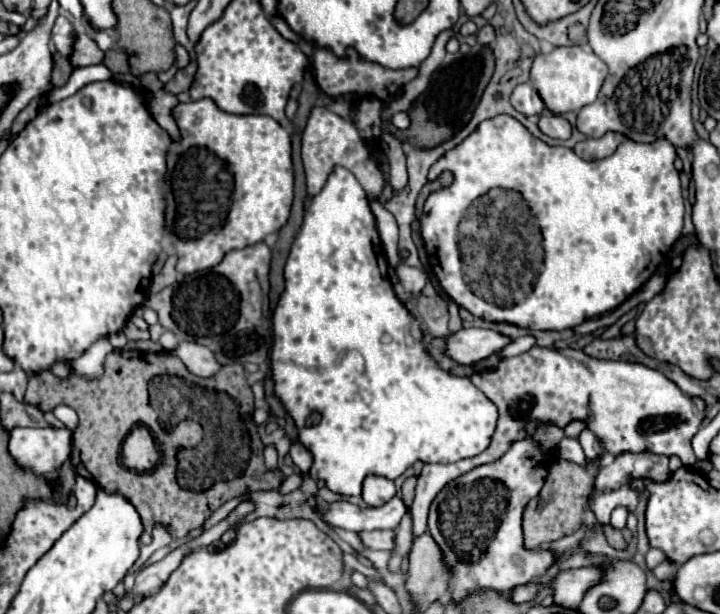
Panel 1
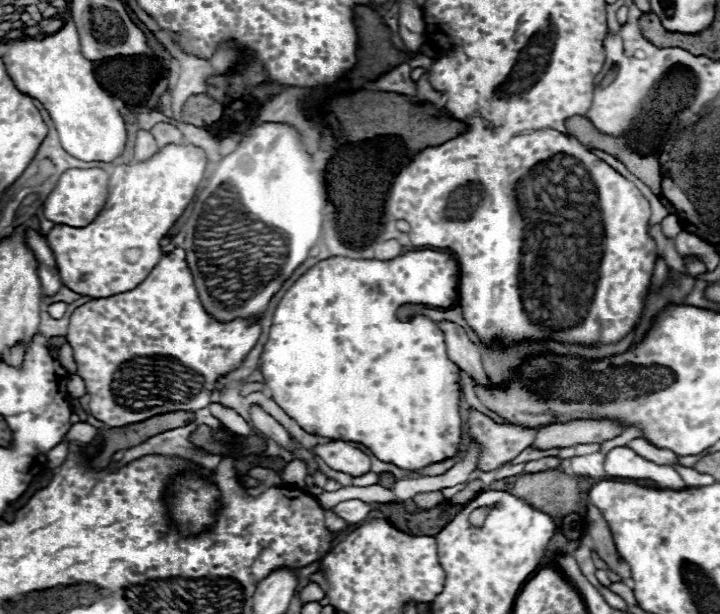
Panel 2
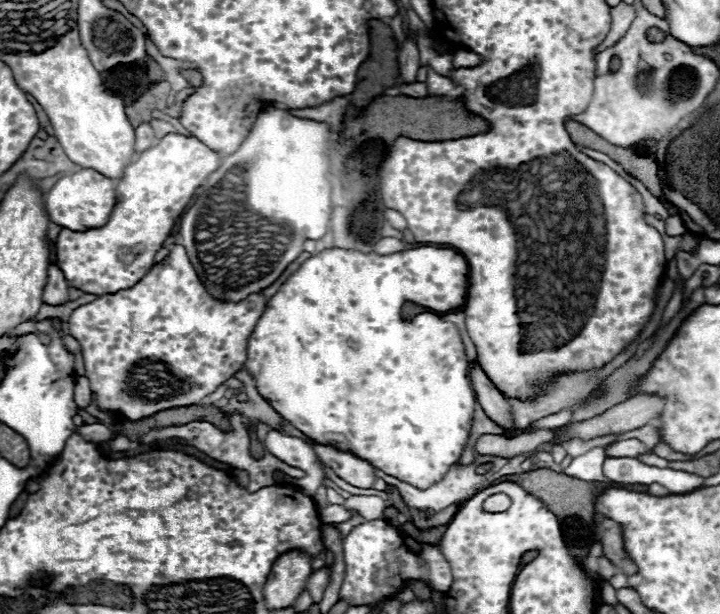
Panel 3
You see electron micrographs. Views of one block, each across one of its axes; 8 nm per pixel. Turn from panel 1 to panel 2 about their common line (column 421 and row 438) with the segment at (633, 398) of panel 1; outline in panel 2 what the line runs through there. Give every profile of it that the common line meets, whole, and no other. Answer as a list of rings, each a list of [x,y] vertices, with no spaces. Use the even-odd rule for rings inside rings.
[[[470,410],[468,426],[472,438],[484,444],[482,458],[478,462],[480,470],[494,470],[504,462],[514,460],[526,446],[534,442],[534,436],[540,428],[518,428],[510,424],[496,424],[488,416]]]

